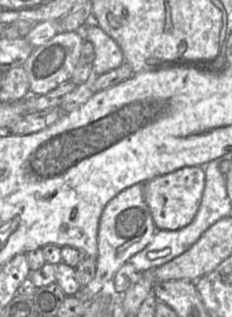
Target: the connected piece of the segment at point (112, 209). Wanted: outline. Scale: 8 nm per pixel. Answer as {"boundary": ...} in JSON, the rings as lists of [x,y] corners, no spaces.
{"boundary":[[[137,183],[123,190],[112,198],[105,206],[98,227],[98,255],[96,257],[96,273],[94,278],[81,287],[74,296],[83,301],[91,301],[102,289],[113,280],[116,272],[129,259],[143,250],[153,239],[157,228],[145,201],[145,183]]]}

